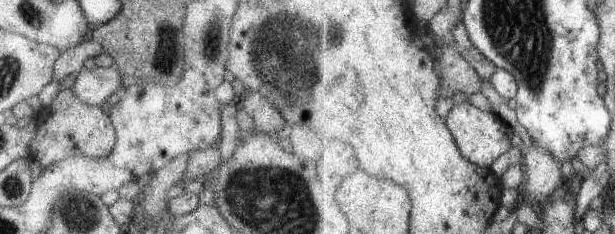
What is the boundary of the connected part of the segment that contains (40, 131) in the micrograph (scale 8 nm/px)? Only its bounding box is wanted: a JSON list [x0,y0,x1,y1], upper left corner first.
[31,89,116,169]

